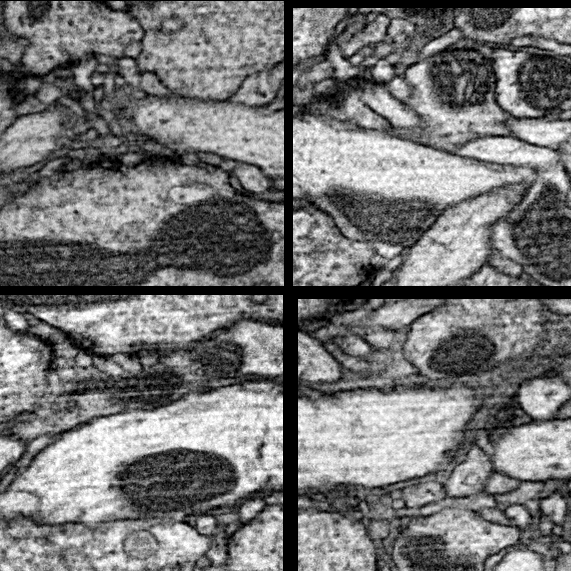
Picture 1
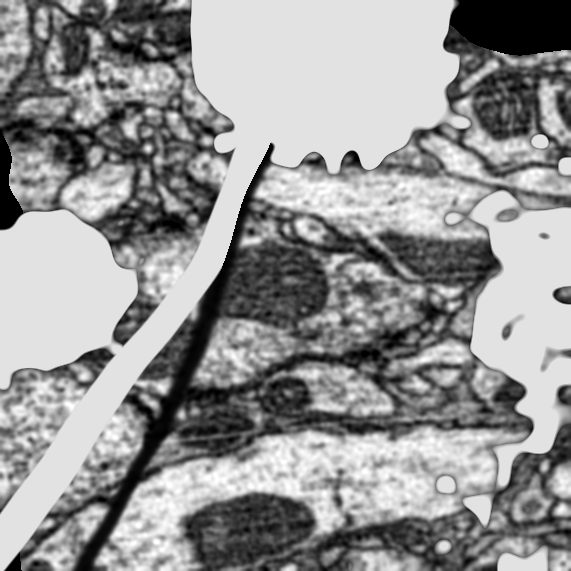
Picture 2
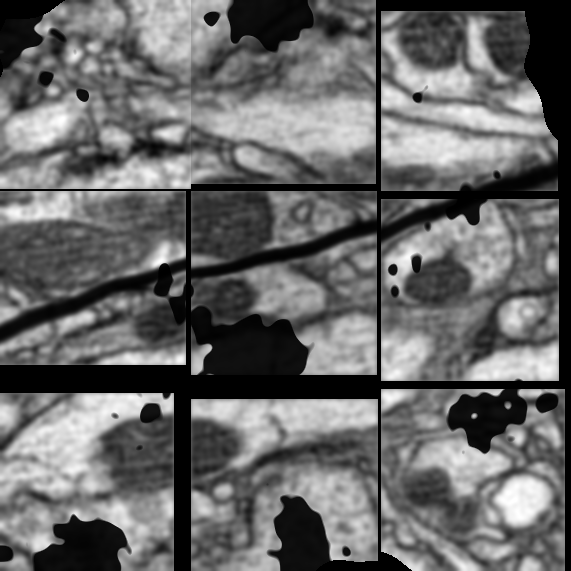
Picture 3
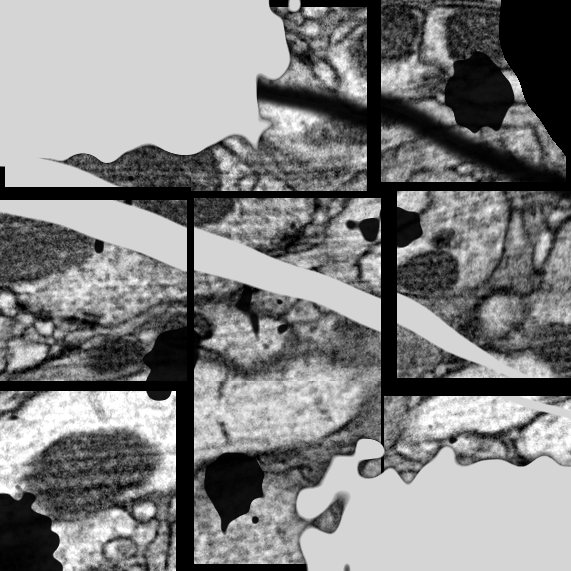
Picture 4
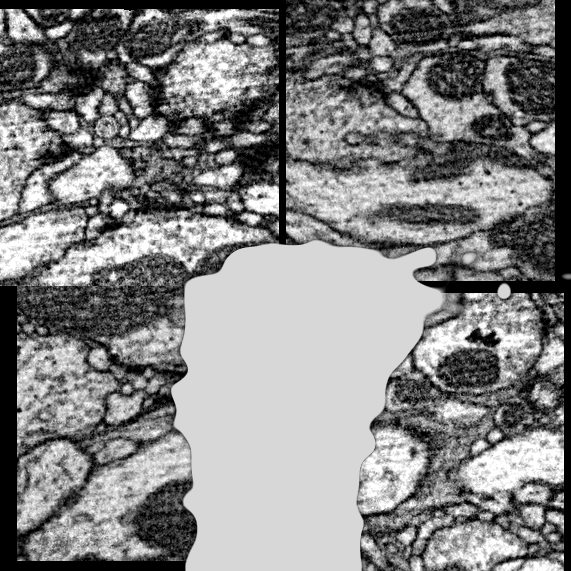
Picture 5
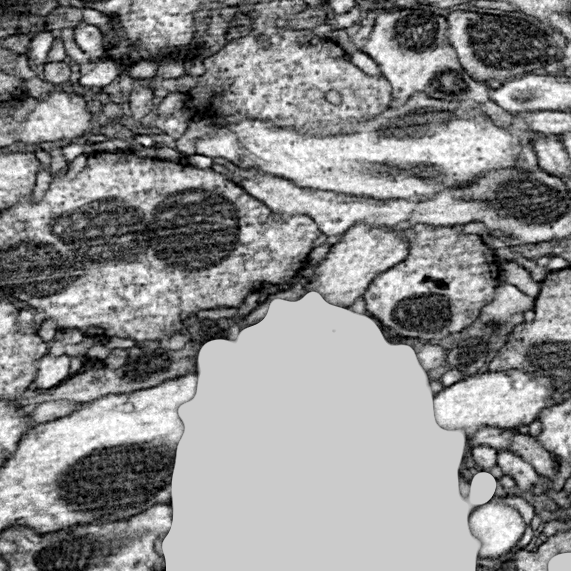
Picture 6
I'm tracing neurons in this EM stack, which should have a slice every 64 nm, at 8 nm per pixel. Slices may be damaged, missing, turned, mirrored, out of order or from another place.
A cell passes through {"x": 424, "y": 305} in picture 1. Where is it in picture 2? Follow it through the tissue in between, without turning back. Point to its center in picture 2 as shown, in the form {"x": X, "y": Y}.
{"x": 452, "y": 352}

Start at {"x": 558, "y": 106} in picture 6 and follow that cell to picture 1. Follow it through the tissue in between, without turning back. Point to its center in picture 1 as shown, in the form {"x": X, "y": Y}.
{"x": 538, "y": 132}

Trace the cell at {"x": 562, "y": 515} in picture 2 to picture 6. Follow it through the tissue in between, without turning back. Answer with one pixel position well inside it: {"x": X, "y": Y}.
{"x": 498, "y": 438}

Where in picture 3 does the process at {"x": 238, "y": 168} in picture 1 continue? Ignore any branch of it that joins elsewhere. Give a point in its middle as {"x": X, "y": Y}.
{"x": 247, "y": 157}

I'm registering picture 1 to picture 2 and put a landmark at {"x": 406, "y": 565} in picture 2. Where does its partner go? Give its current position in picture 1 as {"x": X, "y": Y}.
{"x": 340, "y": 531}

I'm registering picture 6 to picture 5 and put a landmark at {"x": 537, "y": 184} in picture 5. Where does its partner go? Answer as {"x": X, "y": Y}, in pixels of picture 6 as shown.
{"x": 497, "y": 139}

